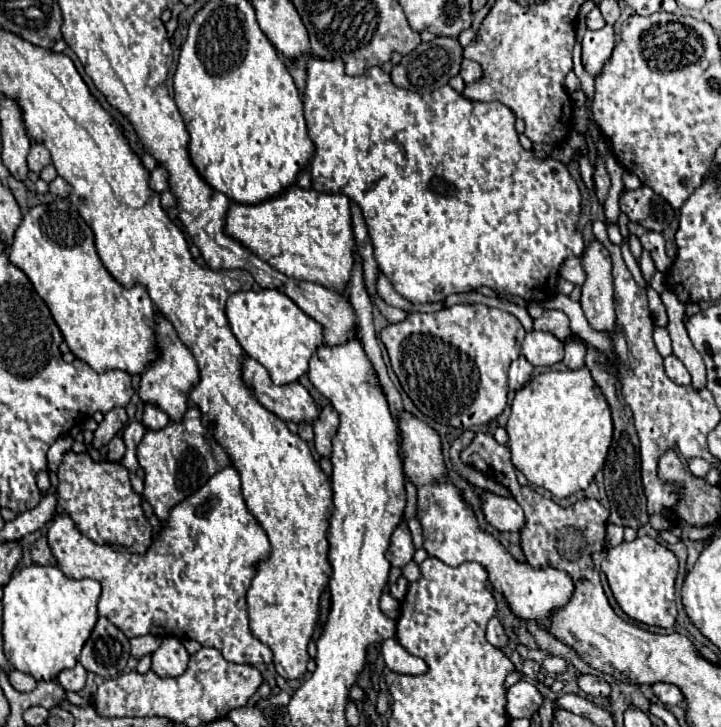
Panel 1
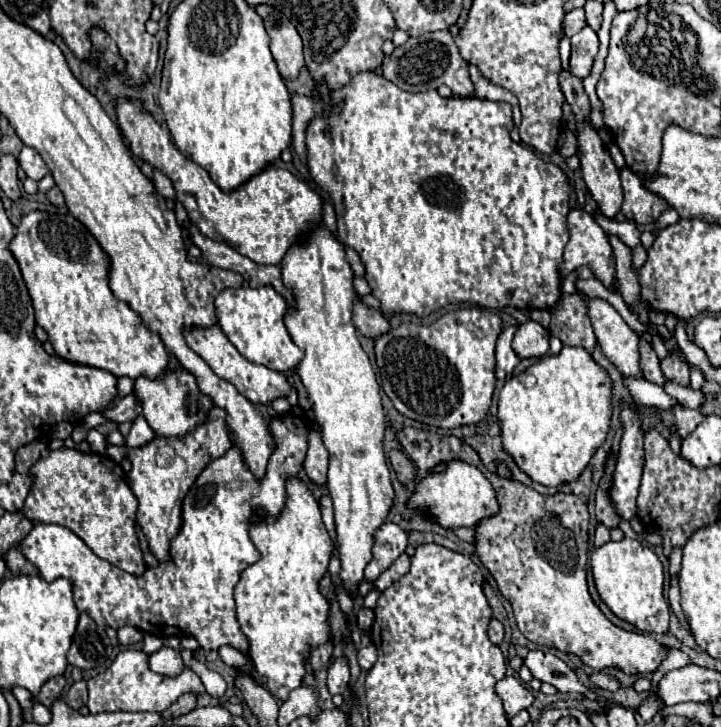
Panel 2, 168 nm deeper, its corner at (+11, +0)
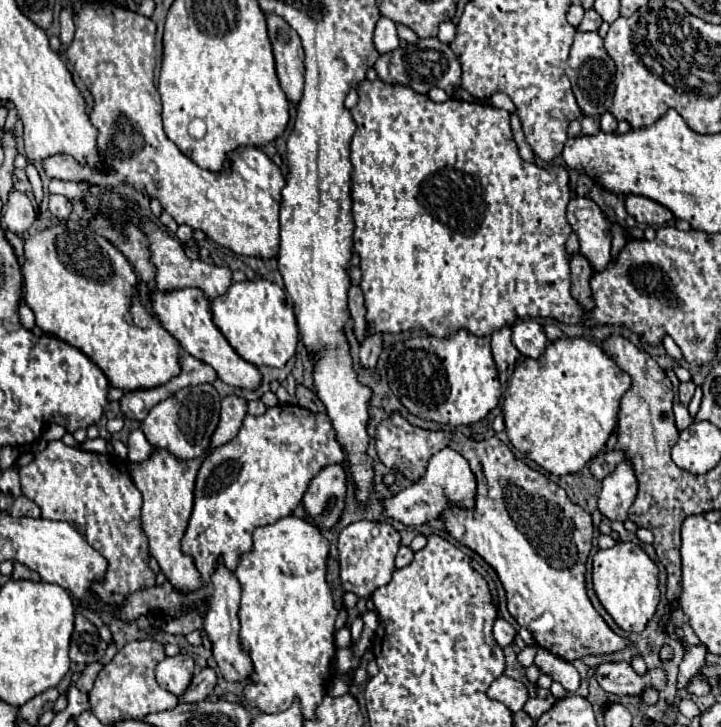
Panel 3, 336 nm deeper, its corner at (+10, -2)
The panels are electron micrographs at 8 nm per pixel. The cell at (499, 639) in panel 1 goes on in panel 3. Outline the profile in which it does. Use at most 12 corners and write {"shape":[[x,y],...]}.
{"shape":[[497,618],[493,636],[503,648],[513,642],[515,630],[503,618]]}

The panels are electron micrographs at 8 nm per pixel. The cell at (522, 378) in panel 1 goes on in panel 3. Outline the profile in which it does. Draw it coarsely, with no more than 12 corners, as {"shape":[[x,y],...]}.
{"shape":[[511,328],[491,334],[497,370],[505,378],[519,350],[511,342]]}

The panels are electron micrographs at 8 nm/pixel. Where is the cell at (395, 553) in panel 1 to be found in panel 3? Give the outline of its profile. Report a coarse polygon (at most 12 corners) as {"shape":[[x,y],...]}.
{"shape":[[389,522],[339,534],[341,584],[367,598],[391,580],[401,546]]}

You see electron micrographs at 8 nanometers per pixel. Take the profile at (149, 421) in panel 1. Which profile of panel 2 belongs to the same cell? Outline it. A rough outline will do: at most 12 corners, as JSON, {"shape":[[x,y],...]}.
{"shape":[[138,416],[126,436],[128,448],[148,444],[156,434],[144,416]]}

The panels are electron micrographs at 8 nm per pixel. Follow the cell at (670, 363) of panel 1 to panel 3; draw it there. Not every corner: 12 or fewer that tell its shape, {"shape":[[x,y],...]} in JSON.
{"shape":[[681,382],[679,398],[681,404],[687,406],[693,398],[695,384]]}

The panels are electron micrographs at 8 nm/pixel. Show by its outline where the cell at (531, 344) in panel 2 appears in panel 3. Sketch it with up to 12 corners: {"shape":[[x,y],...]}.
{"shape":[[539,322],[513,326],[513,346],[527,358],[539,358],[547,336]]}

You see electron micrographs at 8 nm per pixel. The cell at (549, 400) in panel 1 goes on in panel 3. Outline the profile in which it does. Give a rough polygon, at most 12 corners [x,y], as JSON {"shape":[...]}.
{"shape":[[559,338],[513,372],[511,444],[579,472],[617,426],[631,378]]}

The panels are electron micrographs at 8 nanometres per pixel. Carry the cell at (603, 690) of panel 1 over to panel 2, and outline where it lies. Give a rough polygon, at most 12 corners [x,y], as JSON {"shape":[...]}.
{"shape":[[594,672],[590,680],[604,690],[616,692],[620,682],[606,672]]}

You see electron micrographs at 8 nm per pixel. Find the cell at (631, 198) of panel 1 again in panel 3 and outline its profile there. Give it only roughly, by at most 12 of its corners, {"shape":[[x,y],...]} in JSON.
{"shape":[[625,196],[625,210],[637,222],[663,226],[673,214],[659,202]]}

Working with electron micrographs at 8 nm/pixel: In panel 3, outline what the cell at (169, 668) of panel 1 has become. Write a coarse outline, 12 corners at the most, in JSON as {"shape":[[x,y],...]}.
{"shape":[[177,654],[157,664],[161,688],[183,694],[193,676],[193,658]]}

